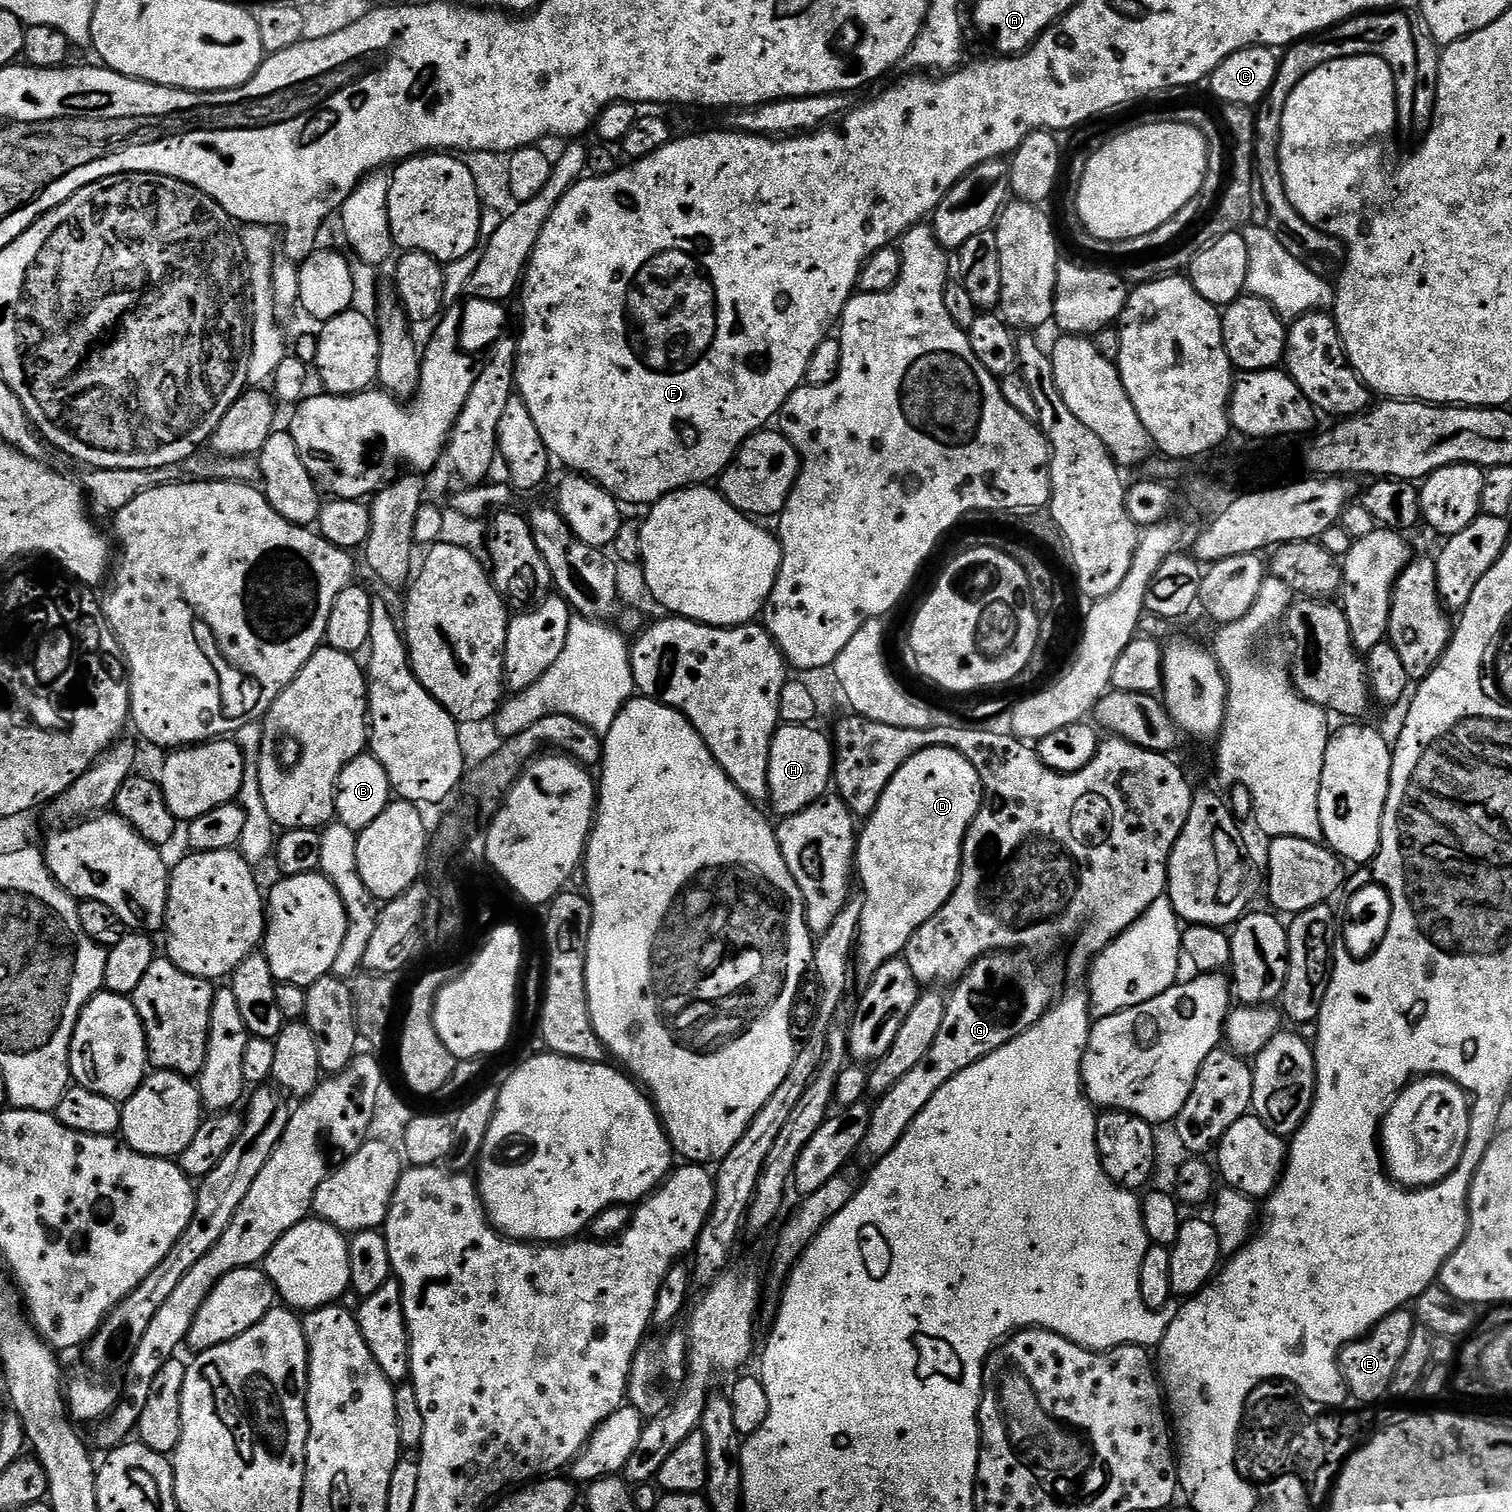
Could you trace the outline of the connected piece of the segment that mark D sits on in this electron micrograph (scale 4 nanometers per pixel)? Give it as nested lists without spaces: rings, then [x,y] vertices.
[[[924,748],[921,752],[915,752],[894,774],[894,778],[886,786],[878,806],[872,811],[871,816],[867,817],[865,824],[868,825],[862,828],[856,845],[854,868],[858,873],[858,884],[864,887],[864,904],[861,903],[859,905],[860,930],[858,943],[854,949],[855,979],[857,976],[861,982],[872,980],[874,974],[883,964],[897,959],[903,953],[904,947],[908,945],[917,928],[924,925],[930,918],[934,918],[934,914],[938,914],[938,910],[942,910],[942,906],[947,904],[949,898],[952,897],[953,892],[956,890],[956,885],[960,883],[960,855],[964,849],[964,839],[983,802],[984,783],[980,781],[978,770],[974,770],[974,766],[970,766],[970,762],[961,752],[955,752],[952,748]]]

